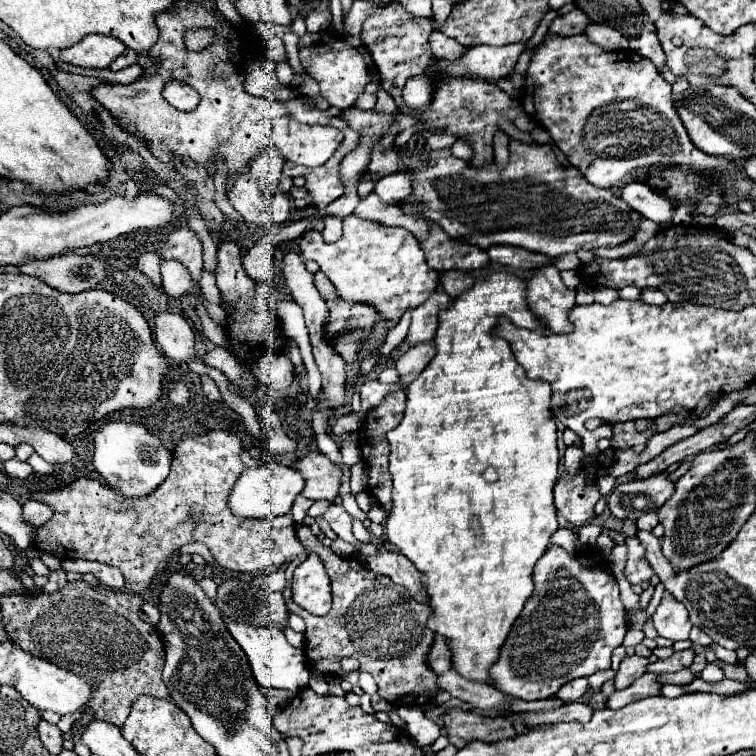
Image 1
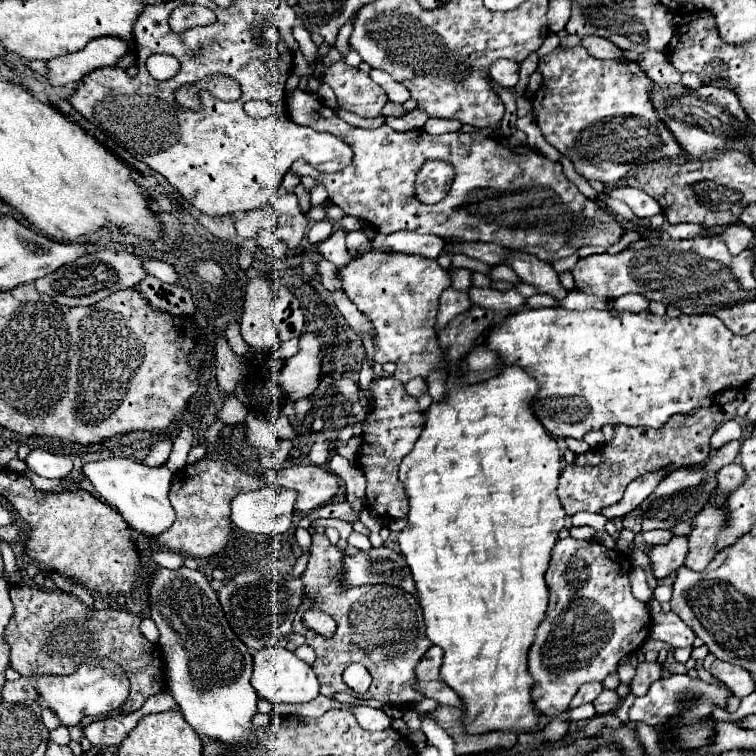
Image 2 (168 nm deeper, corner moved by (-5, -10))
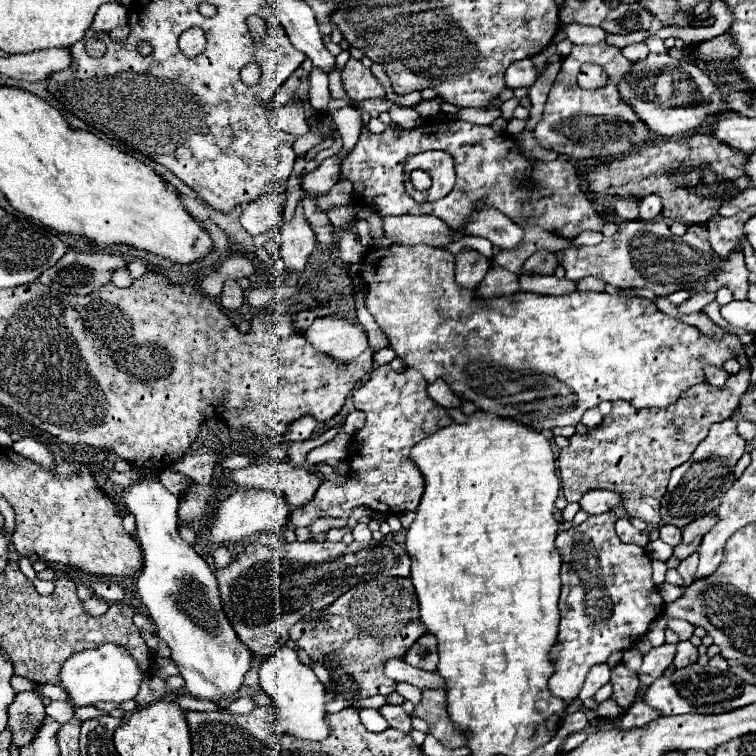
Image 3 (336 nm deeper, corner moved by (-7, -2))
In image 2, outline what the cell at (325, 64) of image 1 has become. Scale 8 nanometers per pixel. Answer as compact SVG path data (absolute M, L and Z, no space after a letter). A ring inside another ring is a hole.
M344 60L328 68L328 72L324 74L324 84L334 90L338 104L344 110L364 118L380 116L384 104L388 102L382 86L372 82L372 78L362 70L348 66Z

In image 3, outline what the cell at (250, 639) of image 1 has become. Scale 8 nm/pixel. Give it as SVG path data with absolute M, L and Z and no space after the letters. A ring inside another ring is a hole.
M280 646L274 654L264 658L258 676L260 676L260 686L270 694L278 710L278 720L274 724L276 734L288 732L296 738L308 738L308 740L322 740L324 736L328 736L328 724L324 722L324 714L326 714L324 684L316 678L310 666L300 662L296 650L288 646Z

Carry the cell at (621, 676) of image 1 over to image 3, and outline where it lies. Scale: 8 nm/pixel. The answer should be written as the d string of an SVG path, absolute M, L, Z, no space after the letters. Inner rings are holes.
M662 644L658 648L652 648L646 656L644 656L644 664L638 672L640 684L648 686L652 684L652 680L656 680L656 676L662 676L664 670L672 664L676 654L676 646L674 644Z

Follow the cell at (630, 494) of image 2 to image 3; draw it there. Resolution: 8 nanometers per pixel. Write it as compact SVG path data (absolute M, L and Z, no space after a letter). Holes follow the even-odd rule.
M592 490L586 492L580 500L580 506L588 512L588 514L604 514L610 512L616 506L622 506L624 496L618 492L610 492L610 490Z

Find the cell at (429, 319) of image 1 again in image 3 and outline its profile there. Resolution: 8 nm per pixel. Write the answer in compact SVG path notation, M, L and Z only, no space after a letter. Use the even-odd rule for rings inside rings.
M462 250L456 256L456 284L468 290L474 290L480 280L486 276L490 268L490 260L478 254L476 250Z

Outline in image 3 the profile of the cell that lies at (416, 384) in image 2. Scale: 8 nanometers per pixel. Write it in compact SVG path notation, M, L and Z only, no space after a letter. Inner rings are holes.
M444 380L430 382L428 388L426 388L426 392L428 392L428 396L430 396L436 404L440 404L440 406L444 406L444 408L450 408L450 406L458 408L458 404L460 404L460 400L456 400L454 392L448 390L448 384L446 384Z

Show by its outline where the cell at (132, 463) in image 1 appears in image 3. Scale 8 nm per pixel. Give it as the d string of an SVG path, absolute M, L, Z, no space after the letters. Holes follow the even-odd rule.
M144 468L142 478L122 490L122 500L126 504L126 510L136 518L138 542L144 550L144 568L142 568L142 574L138 576L138 594L158 628L158 636L170 646L172 650L170 658L178 666L180 676L186 682L186 690L190 692L192 698L210 700L214 704L228 700L242 688L244 676L252 662L252 652L238 638L238 634L234 632L234 628L230 626L222 610L218 580L214 572L178 534L178 516L176 516L178 496L174 496L172 492L164 488L158 472Z

